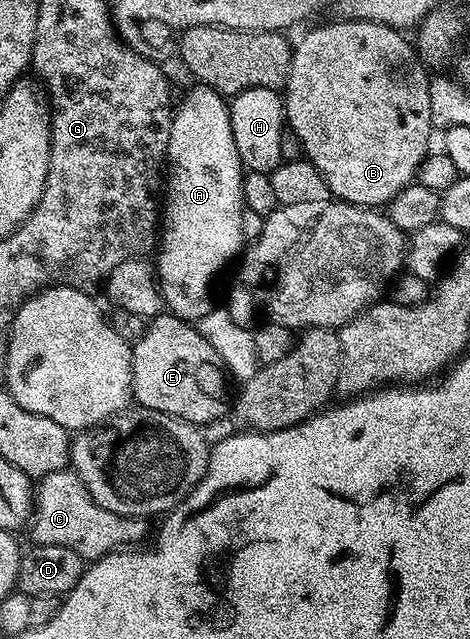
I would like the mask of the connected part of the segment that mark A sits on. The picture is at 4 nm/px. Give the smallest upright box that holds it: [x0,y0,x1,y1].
[155,83,247,322]

